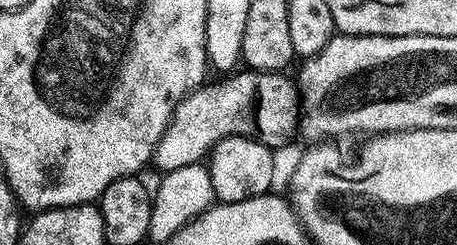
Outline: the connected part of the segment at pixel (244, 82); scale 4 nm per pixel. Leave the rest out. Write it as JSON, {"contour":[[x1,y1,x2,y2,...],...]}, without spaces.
{"contour":[[244,71,241,77,236,76,220,79,217,85,201,85,193,93,188,93,176,110,173,110,166,131,152,153,151,164,157,165,161,174,178,171,178,167,199,165,211,154,212,146,217,145,224,137,245,132,244,116,253,112,261,73]]}

